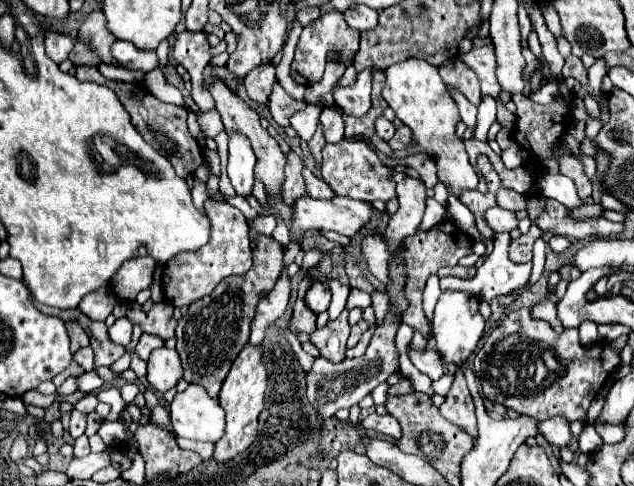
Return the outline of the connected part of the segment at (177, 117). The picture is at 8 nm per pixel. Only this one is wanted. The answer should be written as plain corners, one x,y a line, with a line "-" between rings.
79,66
77,72
75,72
75,78
77,78
77,80
91,80
91,82
97,82
97,84
103,84
103,86
109,86
111,90
115,90
117,98
121,100
123,108
129,112
131,122
133,122
133,126
139,130
139,134
141,134
155,150
159,150
163,156
167,156
167,158
171,160
175,172
177,172
181,178
189,178
189,176
203,164
201,148
199,148
197,140
195,140
195,138
189,134
189,130
187,130
187,112
185,112
183,108
157,100
157,98
151,96
151,94
143,88
143,84
139,84
139,82
109,80
109,78
105,78
97,68
91,68
91,66

